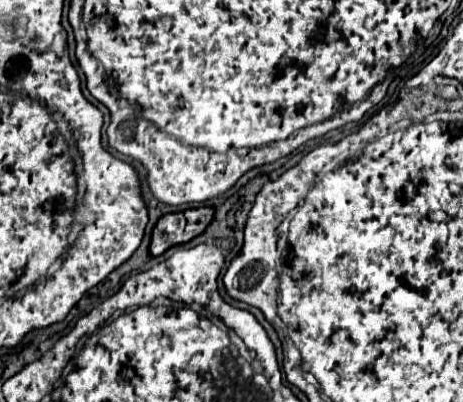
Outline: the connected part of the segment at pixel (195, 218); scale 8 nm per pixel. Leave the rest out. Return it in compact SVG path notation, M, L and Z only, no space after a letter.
M198 207L198 209L188 209L182 213L164 215L152 231L150 255L158 257L168 247L172 247L176 243L186 243L192 237L200 235L208 227L212 217L214 217L212 207Z

